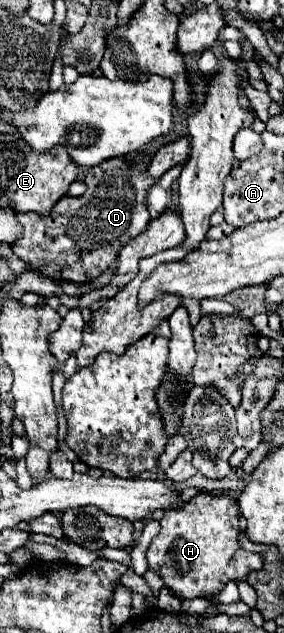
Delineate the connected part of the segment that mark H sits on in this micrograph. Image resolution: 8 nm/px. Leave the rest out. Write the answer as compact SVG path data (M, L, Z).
M198 493L180 509L166 509L160 519L160 533L152 539L148 547L148 565L162 577L164 585L180 599L196 599L206 595L216 595L228 581L242 581L248 573L262 567L262 557L258 553L248 553L238 545L238 503L224 495Z

